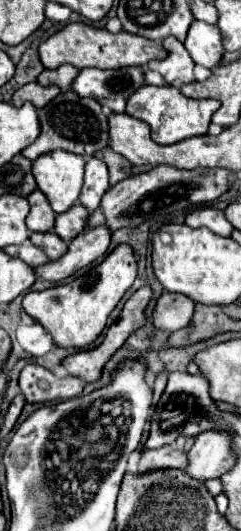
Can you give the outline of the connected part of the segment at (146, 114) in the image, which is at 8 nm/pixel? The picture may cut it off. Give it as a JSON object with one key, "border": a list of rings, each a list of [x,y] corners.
{"border":[[[141,86],[127,100],[127,114],[143,120],[151,126],[151,138],[159,144],[175,144],[193,136],[207,134],[213,112],[219,108],[219,100],[193,100],[185,98],[173,86]]]}

